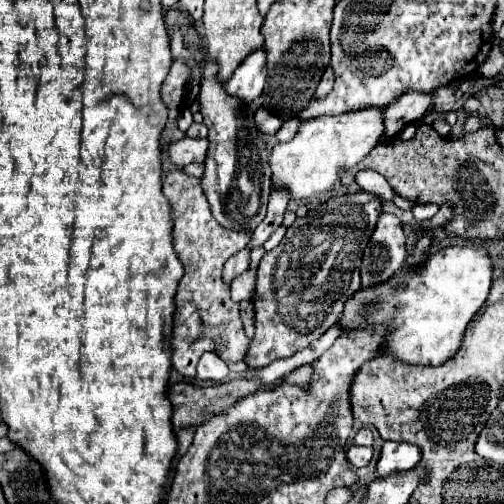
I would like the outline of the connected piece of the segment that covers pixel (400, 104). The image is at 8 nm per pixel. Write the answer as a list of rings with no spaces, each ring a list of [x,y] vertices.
[[[404,91],[384,115],[384,137],[396,137],[408,123],[420,121],[432,105],[434,91]]]

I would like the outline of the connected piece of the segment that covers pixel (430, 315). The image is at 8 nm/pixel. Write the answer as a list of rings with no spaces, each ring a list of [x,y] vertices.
[[[476,243],[444,247],[432,253],[426,259],[426,263],[420,265],[418,269],[410,271],[402,267],[390,281],[378,287],[360,289],[358,293],[354,293],[352,299],[348,299],[340,321],[344,325],[344,331],[366,325],[366,323],[386,321],[392,325],[392,333],[386,337],[382,355],[392,355],[396,357],[396,361],[406,365],[442,365],[458,353],[464,339],[466,325],[470,323],[470,319],[476,315],[476,311],[484,305],[488,297],[490,281],[492,281],[492,259],[484,247]]]

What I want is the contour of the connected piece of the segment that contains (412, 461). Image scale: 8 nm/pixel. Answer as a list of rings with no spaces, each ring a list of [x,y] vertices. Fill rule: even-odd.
[[[386,441],[382,447],[382,455],[378,461],[378,477],[398,471],[412,469],[422,459],[422,449],[412,443],[390,443]]]

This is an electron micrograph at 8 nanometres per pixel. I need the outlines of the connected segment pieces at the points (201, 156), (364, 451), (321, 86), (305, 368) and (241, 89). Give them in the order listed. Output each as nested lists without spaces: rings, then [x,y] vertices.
[[[184,137],[170,145],[170,159],[176,165],[188,165],[188,163],[204,163],[208,153],[208,139],[190,139]]]
[[[350,445],[350,447],[348,447],[346,457],[348,457],[348,461],[350,461],[356,469],[360,469],[360,467],[366,467],[366,465],[372,461],[372,453],[374,453],[374,449],[372,449],[372,447]]]
[[[328,65],[320,83],[318,83],[318,87],[316,87],[316,97],[326,97],[330,93],[332,85],[334,85],[334,69]]]
[[[302,365],[302,367],[298,367],[296,371],[292,371],[290,375],[286,375],[286,381],[290,381],[292,385],[308,387],[310,375],[312,375],[312,367],[310,367],[310,365]]]
[[[256,49],[238,65],[234,75],[228,79],[226,91],[250,103],[262,93],[264,81],[266,81],[266,53],[264,49]]]

